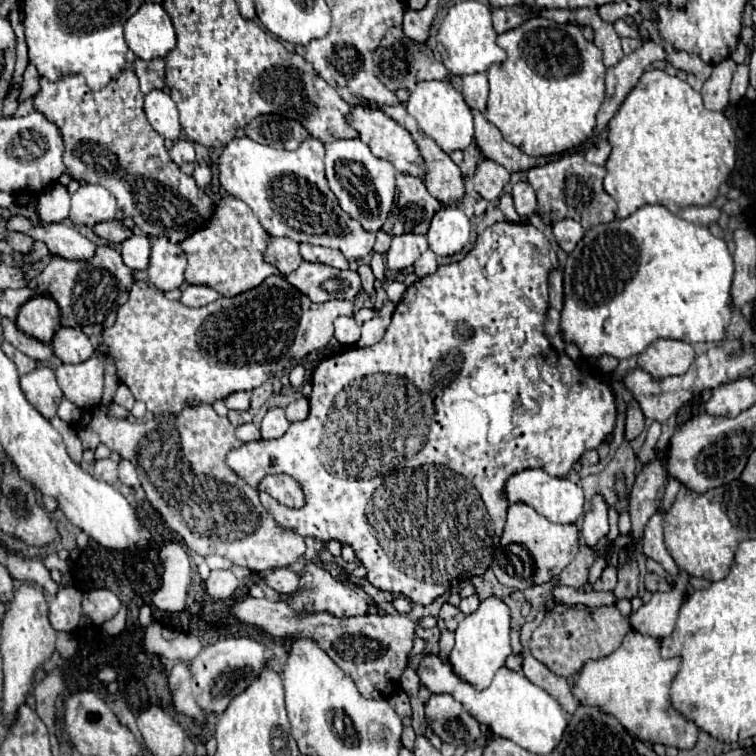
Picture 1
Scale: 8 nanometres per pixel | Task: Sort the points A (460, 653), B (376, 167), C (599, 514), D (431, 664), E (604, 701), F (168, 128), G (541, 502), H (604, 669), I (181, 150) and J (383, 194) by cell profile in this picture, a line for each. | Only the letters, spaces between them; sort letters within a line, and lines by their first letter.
A
B J
C
D
E H
F
G
I

